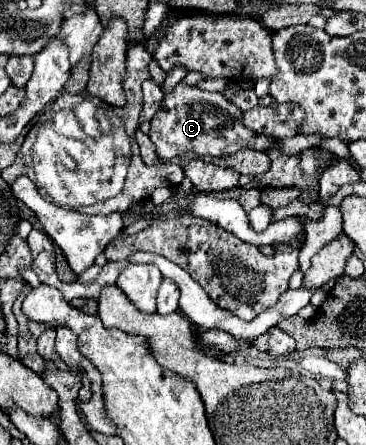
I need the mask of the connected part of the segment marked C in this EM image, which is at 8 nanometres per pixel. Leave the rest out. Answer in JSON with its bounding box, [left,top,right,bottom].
[151,83,255,157]

